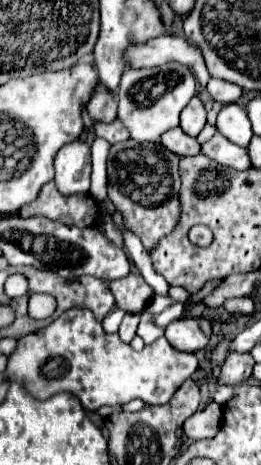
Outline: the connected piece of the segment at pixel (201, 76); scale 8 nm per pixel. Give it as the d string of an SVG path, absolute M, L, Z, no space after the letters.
M168 35L156 37L156 65L164 65L168 61L178 61L190 67L202 87L210 79L200 51L192 47L184 37L168 37Z

